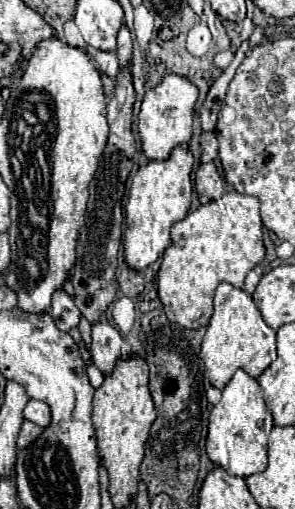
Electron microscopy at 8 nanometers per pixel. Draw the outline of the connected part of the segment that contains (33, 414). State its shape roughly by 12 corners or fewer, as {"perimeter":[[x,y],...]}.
{"perimeter":[[27,402],[23,414],[41,428],[51,422],[51,410],[45,402]]}

